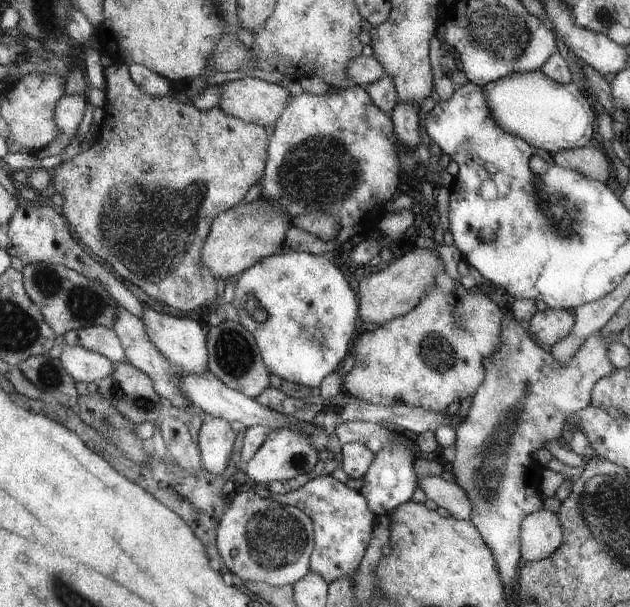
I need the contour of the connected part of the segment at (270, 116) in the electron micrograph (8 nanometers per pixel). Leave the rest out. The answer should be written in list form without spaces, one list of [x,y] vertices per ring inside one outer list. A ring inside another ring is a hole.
[[[244,77],[239,80],[232,80],[222,83],[220,86],[220,107],[226,114],[242,119],[247,123],[254,123],[258,126],[274,126],[281,117],[286,106],[290,106],[290,96],[284,87],[264,81],[258,77]]]

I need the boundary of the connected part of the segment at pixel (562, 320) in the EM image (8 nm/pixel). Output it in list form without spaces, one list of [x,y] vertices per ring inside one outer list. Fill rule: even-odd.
[[[547,309],[538,311],[530,321],[530,334],[534,334],[535,340],[542,342],[542,346],[551,347],[566,338],[574,328],[577,316],[568,309]]]

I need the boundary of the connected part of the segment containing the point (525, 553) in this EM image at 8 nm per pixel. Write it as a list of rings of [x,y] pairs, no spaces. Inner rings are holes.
[[[538,510],[529,514],[522,522],[521,558],[539,561],[556,552],[564,538],[558,514],[550,510]]]

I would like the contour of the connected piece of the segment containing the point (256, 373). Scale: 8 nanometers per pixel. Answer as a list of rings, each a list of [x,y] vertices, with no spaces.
[[[226,321],[218,326],[211,326],[206,344],[209,349],[208,370],[228,388],[242,392],[244,396],[253,399],[254,396],[260,396],[268,389],[268,384],[270,384],[268,367],[261,356],[256,339],[245,326],[242,326],[242,323]]]

